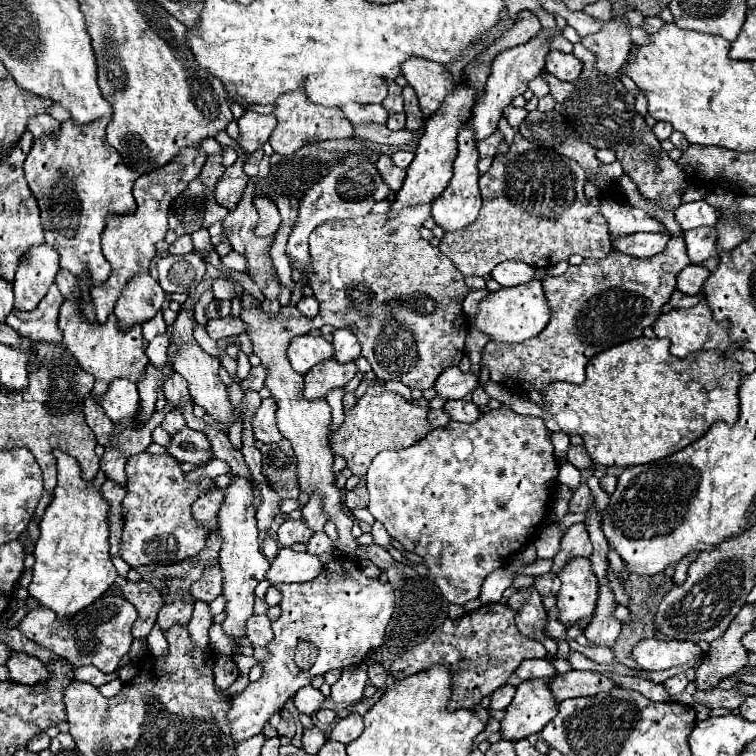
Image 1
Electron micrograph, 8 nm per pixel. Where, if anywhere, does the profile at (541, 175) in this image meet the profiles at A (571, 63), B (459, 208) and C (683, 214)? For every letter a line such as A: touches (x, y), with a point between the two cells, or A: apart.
A: apart
B: touches (478, 211)
C: apart

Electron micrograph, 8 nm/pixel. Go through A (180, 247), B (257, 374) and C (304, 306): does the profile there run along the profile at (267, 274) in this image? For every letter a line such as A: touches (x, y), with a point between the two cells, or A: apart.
A: apart
B: apart
C: apart

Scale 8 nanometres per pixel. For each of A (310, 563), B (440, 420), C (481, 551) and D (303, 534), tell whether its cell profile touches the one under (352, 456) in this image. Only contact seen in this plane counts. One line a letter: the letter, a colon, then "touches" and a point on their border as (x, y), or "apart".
A: apart
B: touches (428, 422)
C: touches (401, 448)
D: apart

